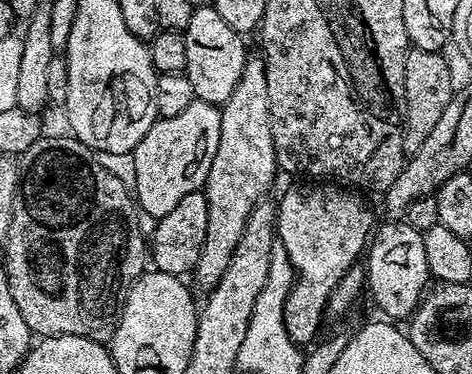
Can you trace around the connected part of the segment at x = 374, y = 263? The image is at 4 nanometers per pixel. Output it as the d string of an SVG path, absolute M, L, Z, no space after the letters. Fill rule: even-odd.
M387 220L374 231L365 254L367 272L366 293L379 305L380 315L391 320L410 319L423 300L432 281L429 264L425 260L423 235L405 220ZM380 229L380 230L379 230ZM367 258L367 262L366 262ZM388 314L388 315L387 315Z

